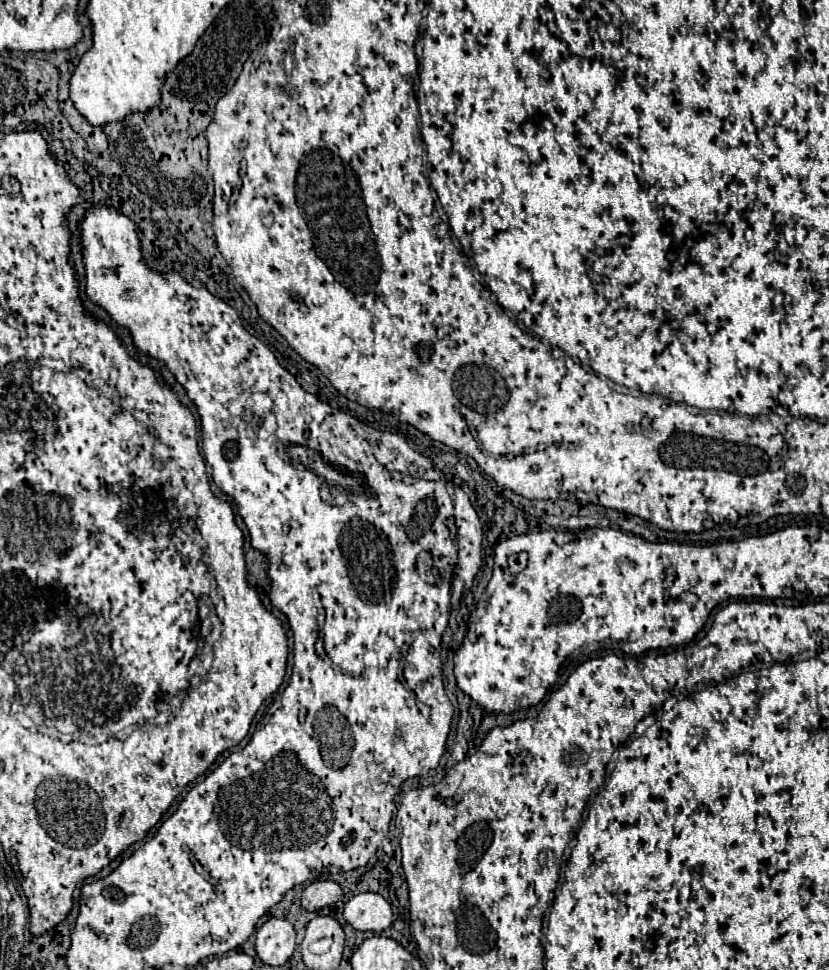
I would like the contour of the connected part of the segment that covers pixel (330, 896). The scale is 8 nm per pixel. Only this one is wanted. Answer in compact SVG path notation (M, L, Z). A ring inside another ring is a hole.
M318 880L318 882L312 882L304 888L302 908L316 912L324 906L330 906L330 904L342 900L342 896L344 896L344 892L342 892L340 884L336 884L334 880Z

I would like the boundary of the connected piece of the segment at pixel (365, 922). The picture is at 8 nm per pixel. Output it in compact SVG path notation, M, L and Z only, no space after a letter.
M378 892L356 894L344 904L344 918L362 932L380 934L392 924L392 906Z

